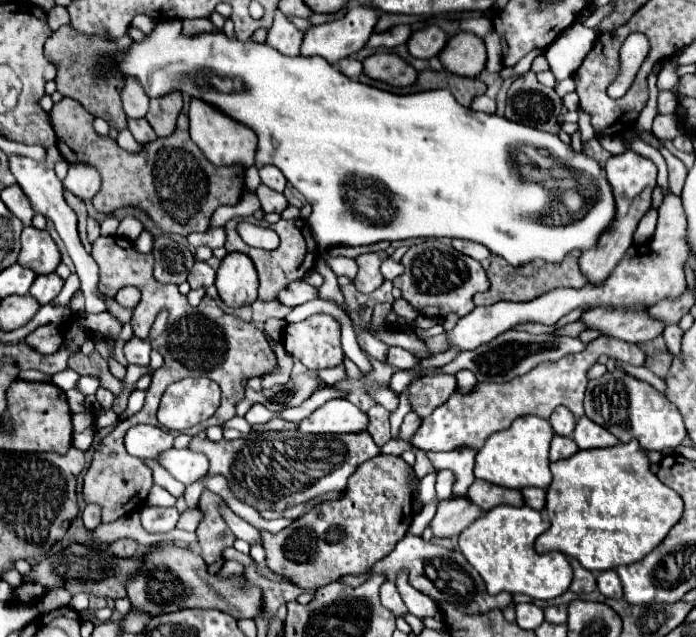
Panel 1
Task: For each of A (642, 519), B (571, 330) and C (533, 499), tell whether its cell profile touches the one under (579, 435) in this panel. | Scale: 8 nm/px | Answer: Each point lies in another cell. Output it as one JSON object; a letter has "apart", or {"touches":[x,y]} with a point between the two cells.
{"A":{"touches":[600,448]},"B":"apart","C":"apart"}

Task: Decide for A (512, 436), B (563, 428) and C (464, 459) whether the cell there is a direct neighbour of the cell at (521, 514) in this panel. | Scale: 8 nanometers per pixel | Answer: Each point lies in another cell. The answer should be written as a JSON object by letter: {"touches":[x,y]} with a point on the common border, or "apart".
{"A":"apart","B":"apart","C":"apart"}

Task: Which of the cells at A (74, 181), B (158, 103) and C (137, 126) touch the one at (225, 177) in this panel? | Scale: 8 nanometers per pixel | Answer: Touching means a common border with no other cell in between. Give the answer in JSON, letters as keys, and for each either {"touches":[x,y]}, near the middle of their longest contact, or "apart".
{"A":{"touches":[93,169]},"B":{"touches":[173,128]},"C":{"touches":[149,140]}}

